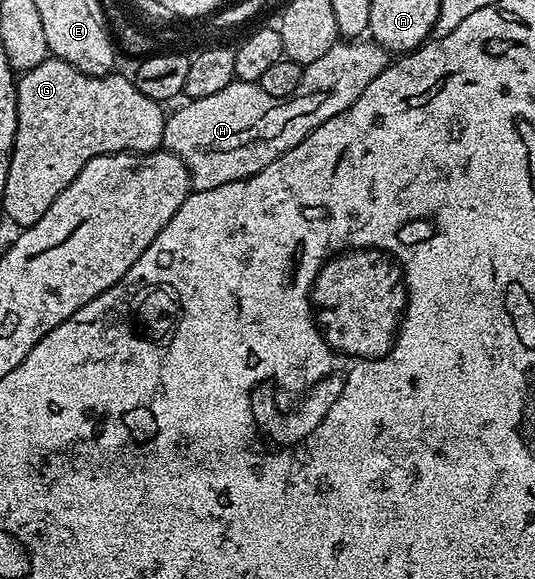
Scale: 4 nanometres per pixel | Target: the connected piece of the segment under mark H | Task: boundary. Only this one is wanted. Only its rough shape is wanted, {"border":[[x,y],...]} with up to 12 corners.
{"border":[[370,39],[306,65],[290,100],[234,79],[165,122],[194,191],[244,180],[353,106]]}

